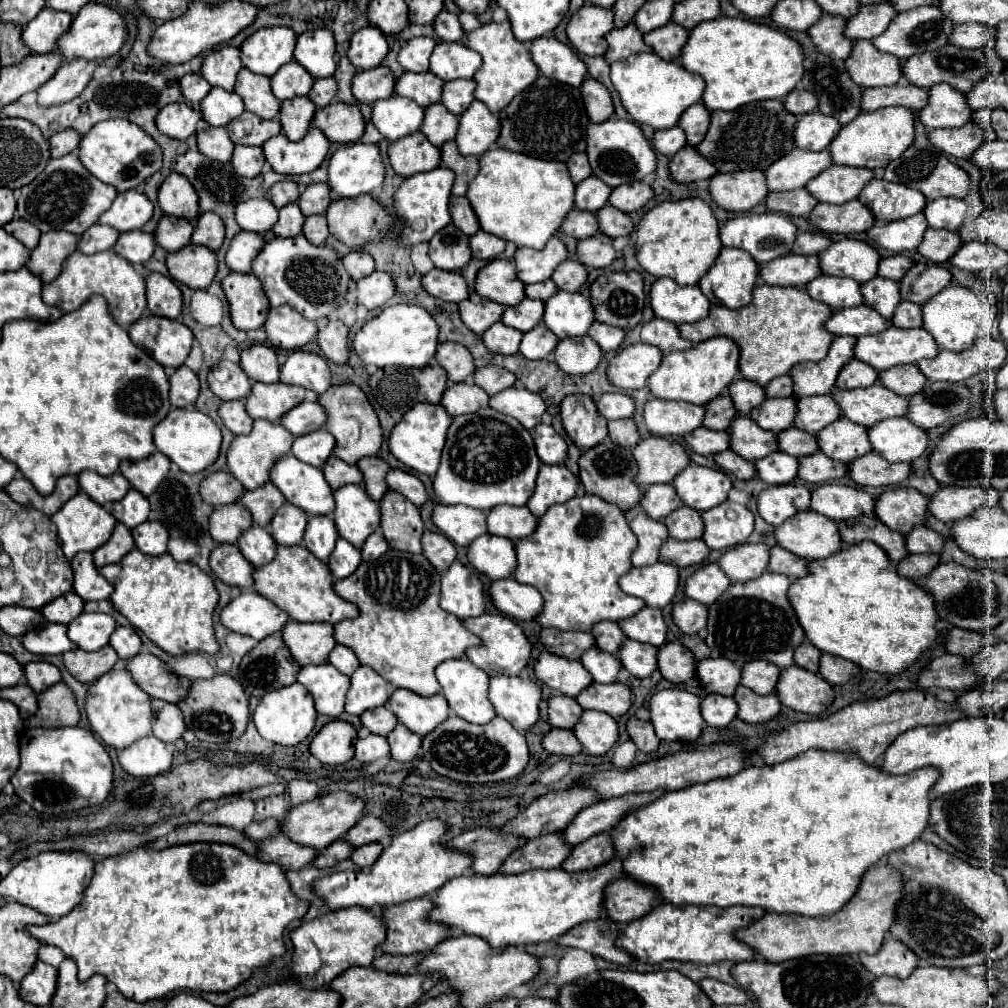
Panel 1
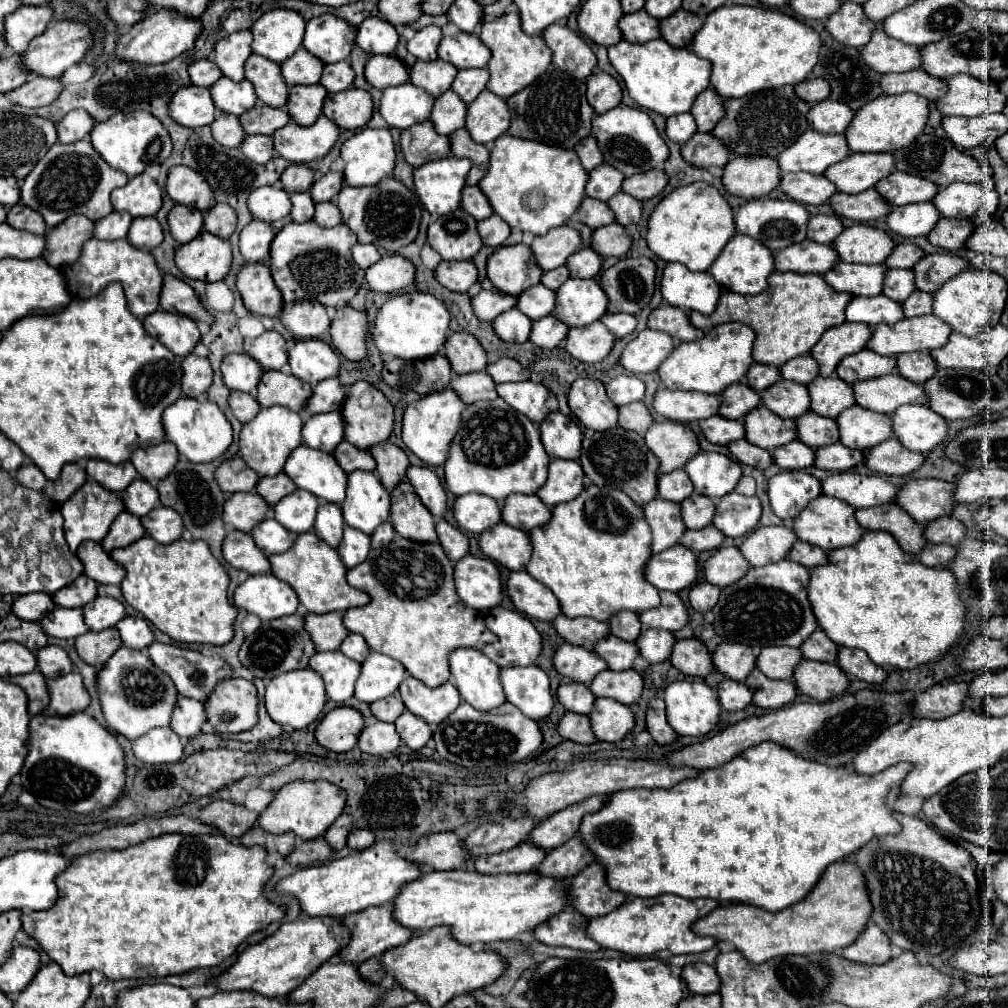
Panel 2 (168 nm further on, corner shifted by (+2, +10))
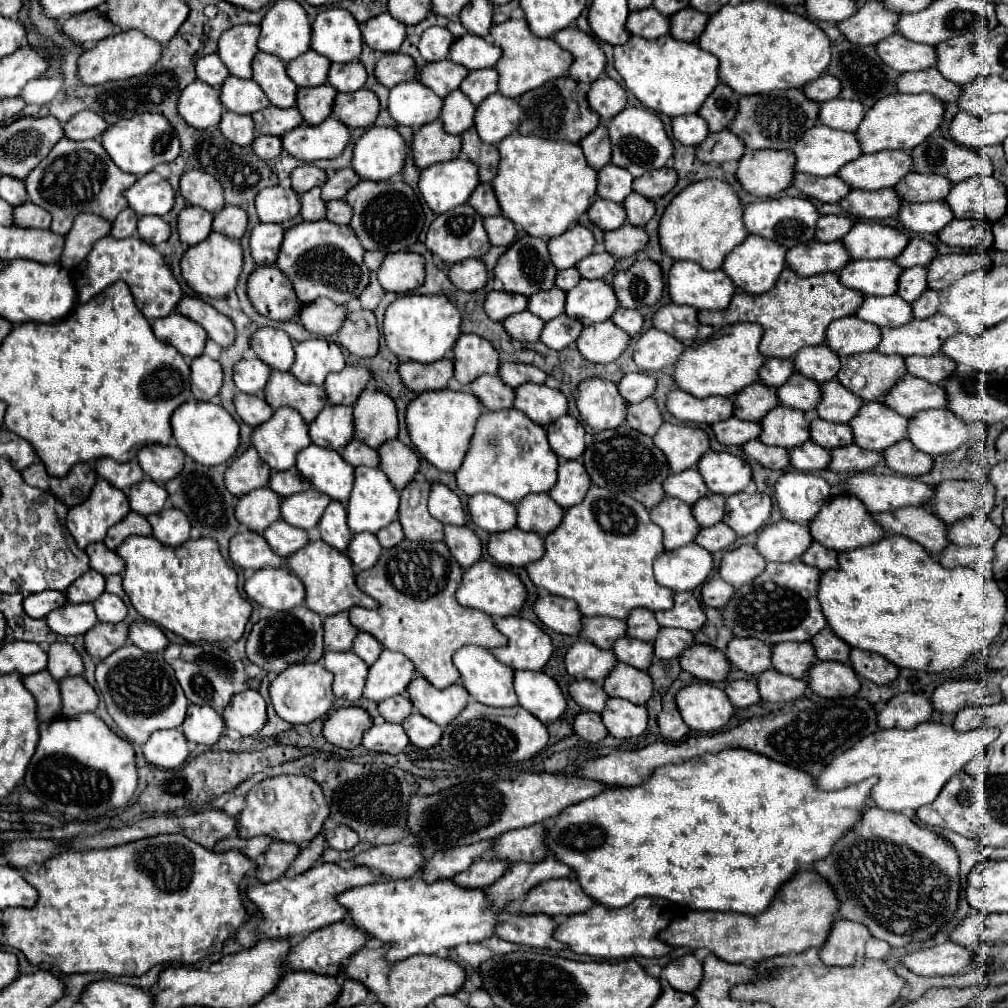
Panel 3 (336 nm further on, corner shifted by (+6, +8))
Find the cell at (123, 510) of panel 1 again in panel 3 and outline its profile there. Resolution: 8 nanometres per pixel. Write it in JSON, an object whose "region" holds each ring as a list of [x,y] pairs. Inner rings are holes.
{"region":[[[141,480],[139,484],[127,490],[127,498],[133,512],[149,516],[149,514],[159,512],[165,506],[167,492],[163,486],[155,484],[153,480]]]}

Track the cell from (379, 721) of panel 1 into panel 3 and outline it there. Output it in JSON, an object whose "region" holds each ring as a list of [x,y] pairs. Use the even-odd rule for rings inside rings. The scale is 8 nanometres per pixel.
{"region":[[[401,694],[401,696],[395,696],[395,698],[379,702],[377,710],[387,722],[403,722],[413,712],[413,706],[407,700],[407,696]]]}

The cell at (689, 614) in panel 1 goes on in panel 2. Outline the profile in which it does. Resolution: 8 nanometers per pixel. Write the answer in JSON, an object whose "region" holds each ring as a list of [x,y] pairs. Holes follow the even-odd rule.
{"region":[[[699,582],[691,588],[689,592],[689,600],[691,600],[691,606],[697,610],[697,612],[707,612],[711,610],[717,600],[719,600],[719,594],[721,590],[709,582]]]}

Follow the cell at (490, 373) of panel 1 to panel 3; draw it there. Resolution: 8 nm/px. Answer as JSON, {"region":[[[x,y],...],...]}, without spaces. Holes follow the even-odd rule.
{"region":[[[503,362],[499,366],[499,378],[515,388],[515,386],[521,386],[525,382],[535,382],[535,384],[543,384],[547,374],[535,366],[529,366],[529,364],[517,364],[517,362]]]}

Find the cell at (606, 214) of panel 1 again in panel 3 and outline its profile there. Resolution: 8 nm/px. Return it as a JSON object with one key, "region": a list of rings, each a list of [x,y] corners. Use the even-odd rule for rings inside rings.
{"region":[[[631,192],[625,198],[623,206],[625,206],[625,212],[627,212],[627,222],[631,226],[643,228],[655,214],[655,206],[651,204],[651,200],[647,200],[647,198],[643,198],[641,194],[635,194],[635,192]]]}

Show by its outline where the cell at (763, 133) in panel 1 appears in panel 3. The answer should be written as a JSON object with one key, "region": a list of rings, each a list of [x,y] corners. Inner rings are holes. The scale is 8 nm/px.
{"region":[[[797,88],[743,96],[729,130],[737,134],[737,138],[741,138],[741,142],[749,150],[791,150],[793,142],[797,142],[797,138],[801,138],[805,130],[815,126],[817,110],[817,104],[813,100],[807,100]]]}

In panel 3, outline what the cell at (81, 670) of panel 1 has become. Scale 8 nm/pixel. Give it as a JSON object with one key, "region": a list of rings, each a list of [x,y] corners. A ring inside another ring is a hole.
{"region":[[[97,624],[93,630],[85,634],[85,650],[93,656],[103,660],[117,648],[127,644],[127,624]]]}

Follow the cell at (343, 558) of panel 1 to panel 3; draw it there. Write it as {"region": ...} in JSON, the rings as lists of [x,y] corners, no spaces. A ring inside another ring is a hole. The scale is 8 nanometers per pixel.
{"region":[[[355,534],[351,538],[345,554],[353,562],[353,568],[359,572],[359,570],[367,570],[367,568],[375,566],[377,558],[381,554],[381,546],[373,534]]]}

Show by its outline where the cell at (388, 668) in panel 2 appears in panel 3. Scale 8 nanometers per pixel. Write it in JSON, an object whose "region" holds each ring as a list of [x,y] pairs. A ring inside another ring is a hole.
{"region":[[[383,650],[375,664],[369,666],[363,696],[367,700],[381,702],[385,698],[403,694],[413,676],[415,668],[407,656],[403,656],[401,652]]]}

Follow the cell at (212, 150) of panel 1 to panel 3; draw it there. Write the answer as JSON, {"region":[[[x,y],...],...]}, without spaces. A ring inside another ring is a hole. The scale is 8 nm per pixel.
{"region":[[[223,112],[221,122],[219,122],[219,130],[223,132],[223,136],[229,142],[239,144],[239,146],[249,146],[253,142],[253,138],[255,138],[251,116]]]}

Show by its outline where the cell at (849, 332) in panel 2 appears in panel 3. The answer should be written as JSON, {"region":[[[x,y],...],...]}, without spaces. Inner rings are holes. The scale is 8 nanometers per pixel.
{"region":[[[847,316],[835,320],[827,328],[827,346],[839,356],[851,356],[861,352],[871,352],[881,342],[879,326],[861,322],[857,316]]]}

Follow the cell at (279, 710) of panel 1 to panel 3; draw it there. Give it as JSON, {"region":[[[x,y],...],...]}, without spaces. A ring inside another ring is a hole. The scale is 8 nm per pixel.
{"region":[[[319,662],[289,666],[269,686],[269,698],[277,716],[291,724],[309,724],[325,716],[335,700],[331,692],[331,680],[333,680],[333,674],[327,674],[327,670]]]}

